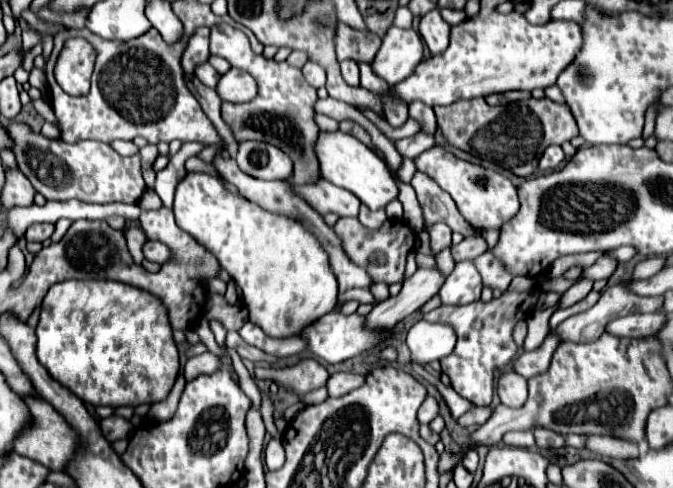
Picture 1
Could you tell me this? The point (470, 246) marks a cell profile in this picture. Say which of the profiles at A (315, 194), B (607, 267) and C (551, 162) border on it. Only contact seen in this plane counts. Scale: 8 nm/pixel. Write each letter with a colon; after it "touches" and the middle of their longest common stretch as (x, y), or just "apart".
A: apart
B: apart
C: apart

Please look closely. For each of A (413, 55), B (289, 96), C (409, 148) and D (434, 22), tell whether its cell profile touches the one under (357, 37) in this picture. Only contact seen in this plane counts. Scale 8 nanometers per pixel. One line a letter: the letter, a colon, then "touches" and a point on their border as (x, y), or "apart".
A: touches (377, 50)
B: apart
C: apart
D: apart

